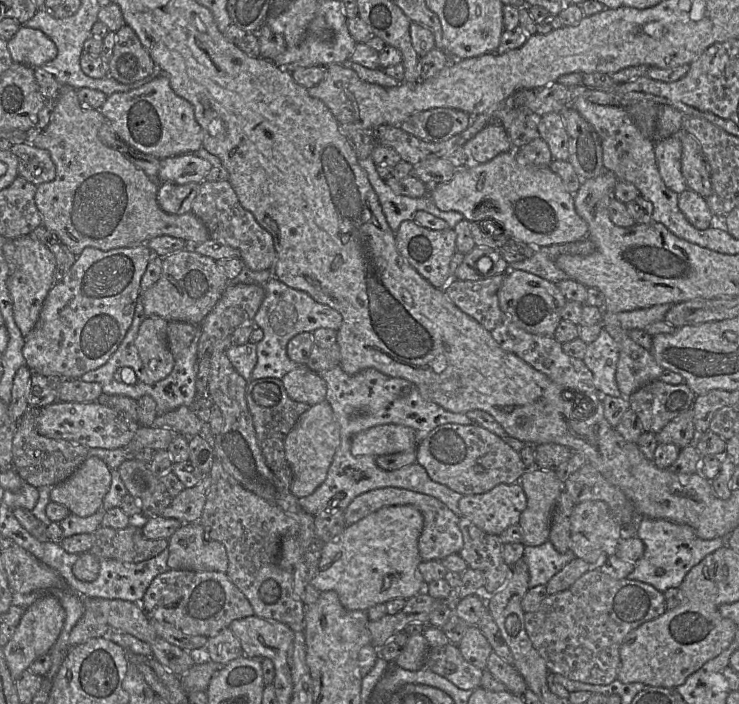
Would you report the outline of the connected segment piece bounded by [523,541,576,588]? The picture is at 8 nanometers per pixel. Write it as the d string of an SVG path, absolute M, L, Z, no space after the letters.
M550 541L539 546L525 546L523 560L529 572L528 587L544 585L576 556L572 551L559 553Z

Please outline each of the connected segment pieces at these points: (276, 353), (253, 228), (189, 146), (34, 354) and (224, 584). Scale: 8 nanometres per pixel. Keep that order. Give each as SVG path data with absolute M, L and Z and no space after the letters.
M271 277L263 284L263 288L265 296L254 317L254 325L262 328L264 337L256 344L257 363L252 371L252 379L277 378L281 380L299 366L287 354L288 342L297 334L313 333L319 328L337 331L342 325L342 315L337 310L316 302L306 292L293 289L275 277Z
M204 180L199 183L191 213L205 225L211 240L232 247L239 252L239 259L244 267L252 271L272 270L273 272L276 260L273 238L256 221L253 214L241 206L229 180Z
M161 74L139 88L107 96L99 111L123 142L160 160L185 153L194 153L202 148L203 132L195 119L193 106L173 91L169 78L165 74Z
M147 244L102 251L86 247L65 277L55 281L44 302L34 330L26 337L23 355L32 372L63 379L81 379L87 372L103 366L123 341L132 324L140 283L153 256Z
M169 569L154 578L140 604L147 615L166 621L185 634L207 638L229 629L234 620L255 615L246 596L228 576L215 571Z

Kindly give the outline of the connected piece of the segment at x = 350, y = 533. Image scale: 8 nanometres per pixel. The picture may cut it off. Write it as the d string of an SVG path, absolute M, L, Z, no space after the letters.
M411 505L386 506L348 525L339 536L325 543L317 574L311 582L313 587L320 592L336 592L344 608L361 611L390 600L409 599L425 592L427 583L418 570L418 565L423 561L418 549L422 528L423 516Z

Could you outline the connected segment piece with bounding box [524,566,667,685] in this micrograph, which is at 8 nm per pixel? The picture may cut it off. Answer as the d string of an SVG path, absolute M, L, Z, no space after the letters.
M592 566L569 589L548 595L535 611L524 613L524 627L550 672L587 684L608 685L617 680L619 650L627 634L665 611L664 594L653 586L637 580L613 579Z

